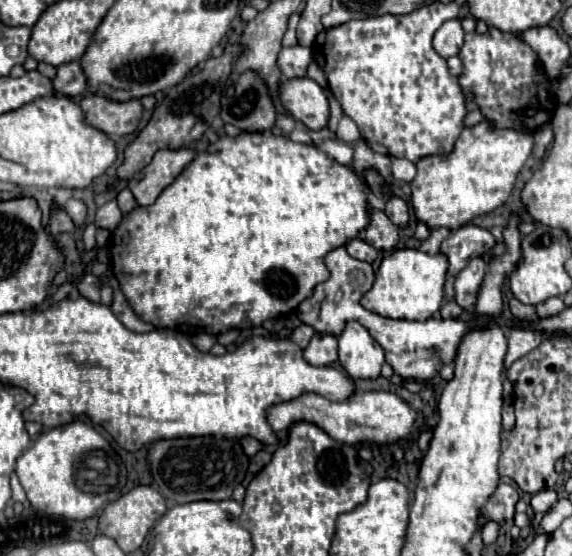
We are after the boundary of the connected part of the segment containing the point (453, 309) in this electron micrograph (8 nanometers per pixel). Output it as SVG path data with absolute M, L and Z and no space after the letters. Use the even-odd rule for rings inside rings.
M455 300L445 302L445 304L441 306L441 310L439 310L439 314L441 314L443 318L459 318L461 312L463 312L463 308L459 308L459 304L457 304Z

